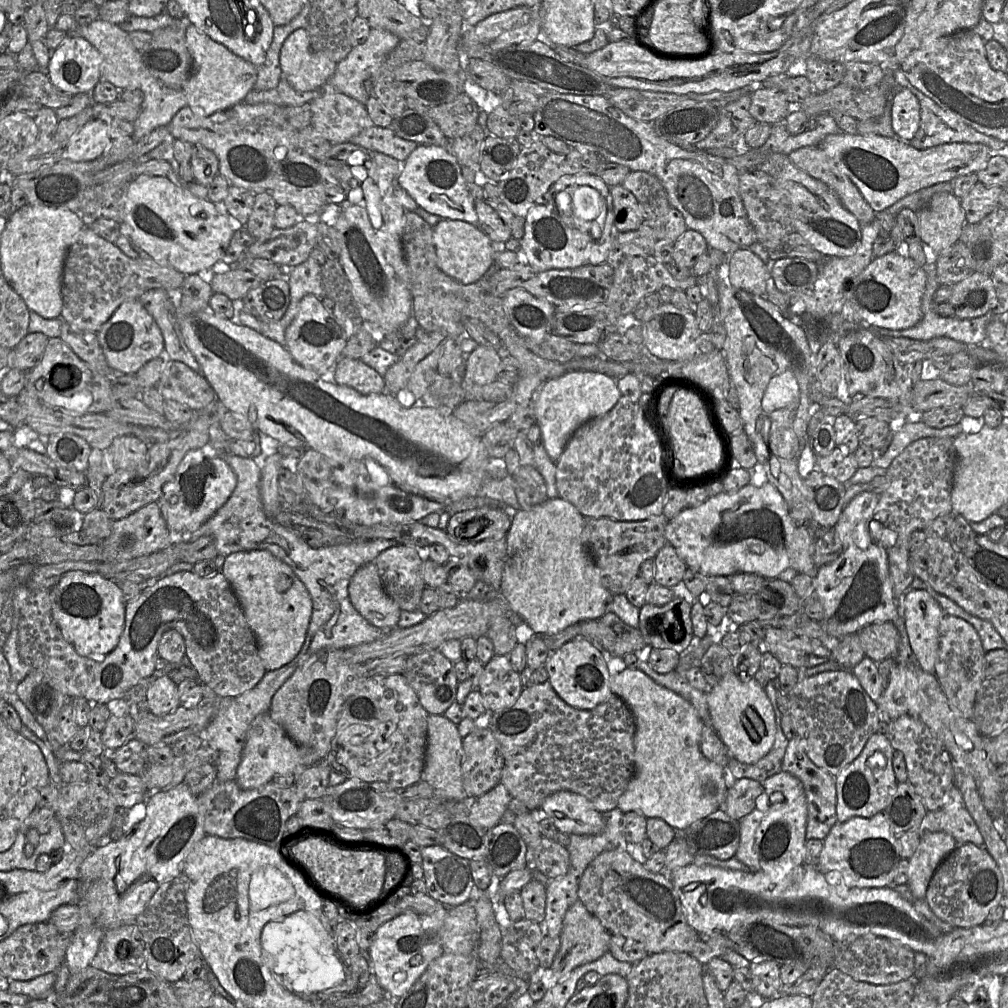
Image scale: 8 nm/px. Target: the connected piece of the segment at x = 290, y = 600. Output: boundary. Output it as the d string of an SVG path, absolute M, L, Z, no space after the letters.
M267 550L233 552L226 556L222 573L230 583L253 631L266 671L277 670L300 652L312 615L312 600L289 565Z

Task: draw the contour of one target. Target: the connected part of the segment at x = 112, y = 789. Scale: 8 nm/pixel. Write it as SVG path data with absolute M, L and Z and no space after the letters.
M118 773L105 787L119 810L127 810L140 802L146 802L151 793L138 774Z

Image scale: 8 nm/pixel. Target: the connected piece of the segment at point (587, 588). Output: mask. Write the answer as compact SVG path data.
M560 497L548 498L541 504L512 512L500 590L512 611L536 635L556 634L576 623L599 619L607 612L613 594L605 586L601 570L583 542L585 520L574 505Z

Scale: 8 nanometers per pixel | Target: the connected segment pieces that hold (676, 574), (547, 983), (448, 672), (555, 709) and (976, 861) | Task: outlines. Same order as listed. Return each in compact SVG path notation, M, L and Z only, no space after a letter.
M668 543L664 545L654 559L654 582L664 587L674 587L683 580L687 565L678 556L672 545Z
M578 899L567 910L562 925L560 935L560 947L549 968L539 967L529 979L517 978L513 979L516 984L516 991L510 999L517 1000L520 996L527 993L531 982L541 982L548 990L554 987L574 968L595 961L609 950L611 933L601 924L601 922L592 915L583 903Z
M438 650L409 656L402 673L429 715L443 715L456 700L454 663Z
M550 682L538 683L524 688L516 702L501 710L495 711L489 721L489 728L495 736L504 759L500 782L506 787L513 798L523 802L530 812L538 812L543 800L558 791L567 790L586 797L593 806L602 814L608 812L618 805L620 796L627 789L628 784L635 774L634 761L634 737L636 731L635 718L627 704L617 695L612 694L606 701L598 704L591 710L580 710L565 703L554 691Z
M973 843L957 845L934 872L925 901L939 919L953 927L970 928L982 925L989 912L1003 901L1002 875L984 846Z

